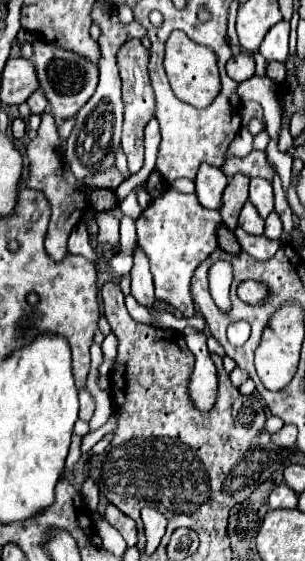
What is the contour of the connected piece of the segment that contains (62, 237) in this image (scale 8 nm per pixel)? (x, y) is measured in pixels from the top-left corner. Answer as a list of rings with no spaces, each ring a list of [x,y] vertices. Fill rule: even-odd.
[[[45,112],[41,116],[41,126],[37,130],[37,138],[29,142],[27,146],[27,156],[29,156],[29,164],[31,164],[31,178],[29,178],[29,186],[31,188],[37,188],[41,192],[47,194],[49,202],[51,202],[51,222],[49,222],[49,232],[47,232],[47,238],[45,238],[45,250],[47,254],[55,260],[55,262],[61,262],[65,256],[67,256],[67,238],[71,234],[71,230],[75,228],[75,224],[81,220],[85,208],[89,206],[89,198],[87,194],[83,192],[85,186],[91,186],[91,188],[107,188],[107,190],[117,190],[117,186],[125,180],[123,174],[117,170],[117,168],[111,168],[111,170],[103,170],[103,174],[93,174],[93,176],[87,176],[87,178],[81,178],[77,180],[71,170],[67,166],[63,166],[61,162],[61,140],[59,140],[59,132],[57,132],[57,122],[53,118],[51,112]]]

